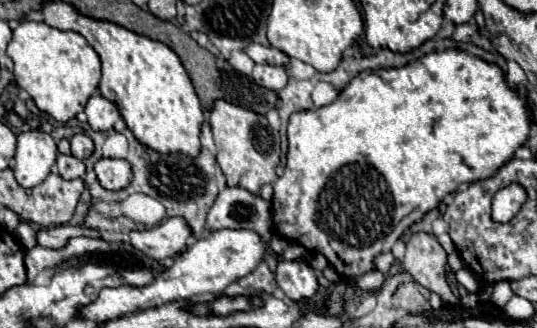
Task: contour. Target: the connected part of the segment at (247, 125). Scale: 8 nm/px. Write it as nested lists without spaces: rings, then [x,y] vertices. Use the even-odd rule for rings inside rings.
[[[216,100],[210,110],[208,124],[218,150],[216,160],[228,180],[228,186],[240,186],[258,194],[262,184],[276,180],[276,166],[280,164],[280,136],[278,132],[272,132],[266,116],[226,100]]]

